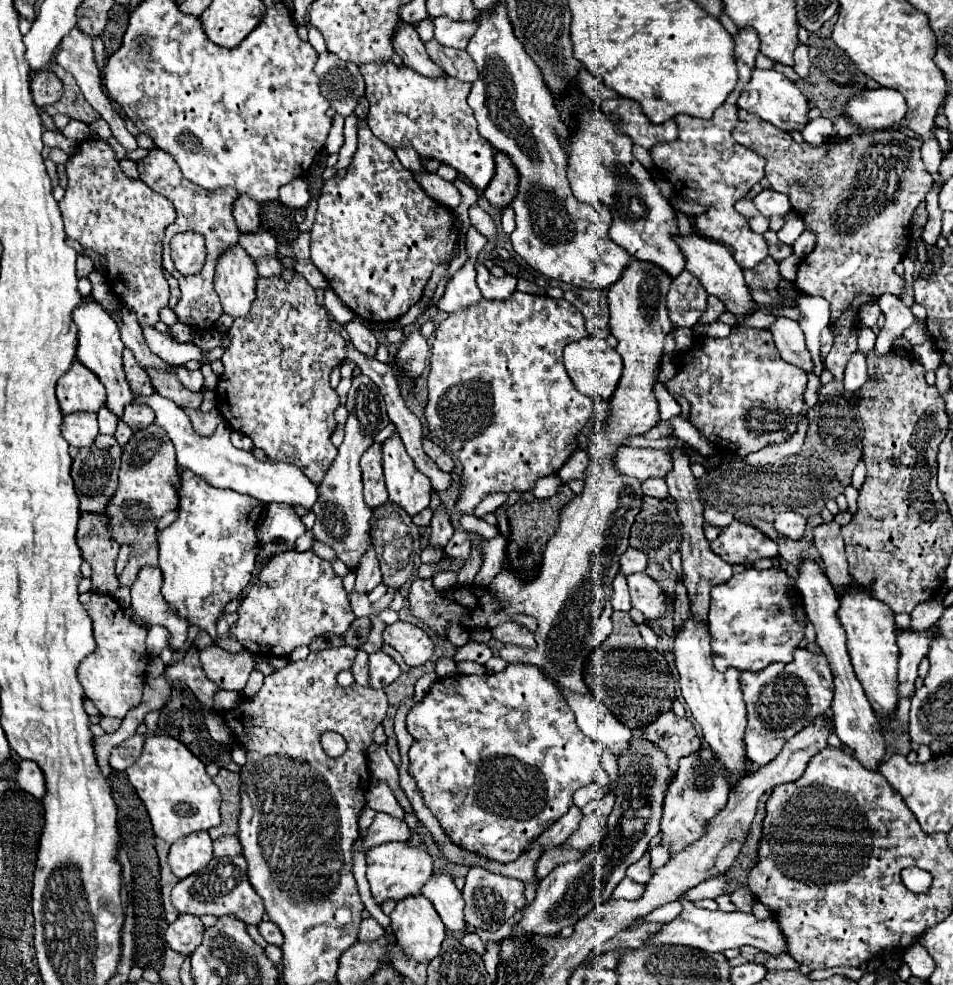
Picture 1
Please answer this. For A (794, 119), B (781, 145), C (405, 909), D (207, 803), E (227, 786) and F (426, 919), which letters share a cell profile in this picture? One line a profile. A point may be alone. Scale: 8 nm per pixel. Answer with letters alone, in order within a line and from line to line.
A
B
C F
D
E

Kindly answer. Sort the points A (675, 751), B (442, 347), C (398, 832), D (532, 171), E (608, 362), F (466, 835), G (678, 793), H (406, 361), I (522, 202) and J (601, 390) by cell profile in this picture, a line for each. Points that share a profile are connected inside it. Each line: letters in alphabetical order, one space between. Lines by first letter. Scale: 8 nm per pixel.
A
B
C
D I
E J
F
G
H

